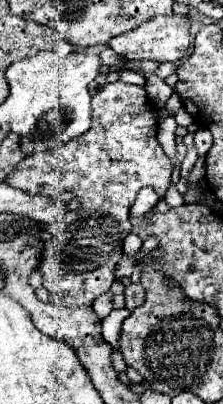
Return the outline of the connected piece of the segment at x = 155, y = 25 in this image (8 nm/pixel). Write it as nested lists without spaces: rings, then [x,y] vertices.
[[[153,17],[129,33],[121,33],[109,41],[109,47],[125,59],[157,59],[157,61],[181,61],[189,49],[189,17]]]

